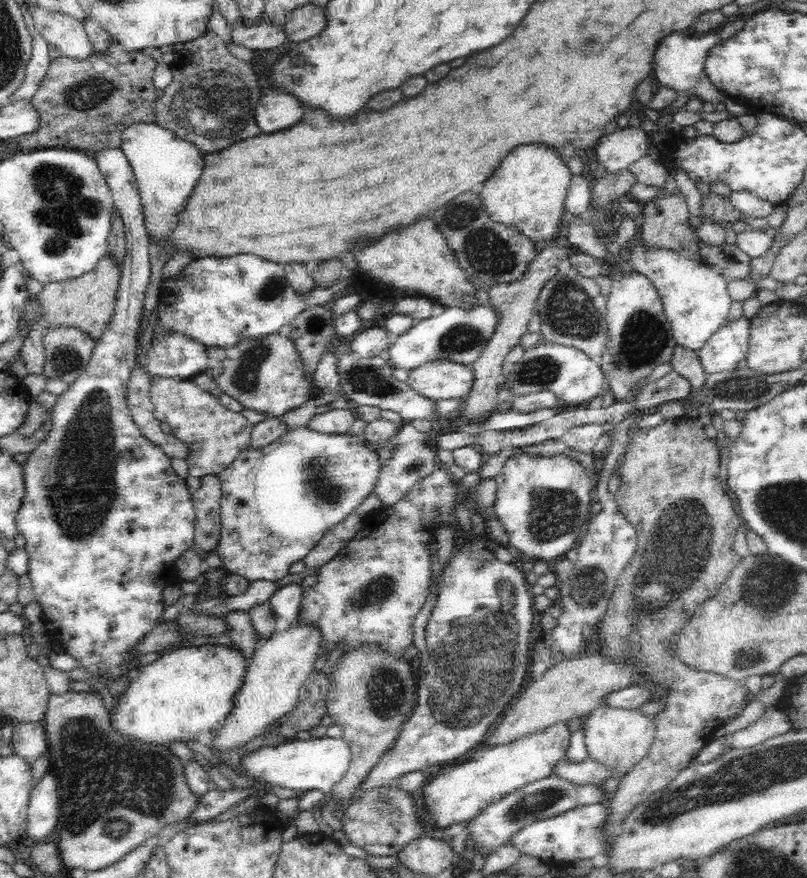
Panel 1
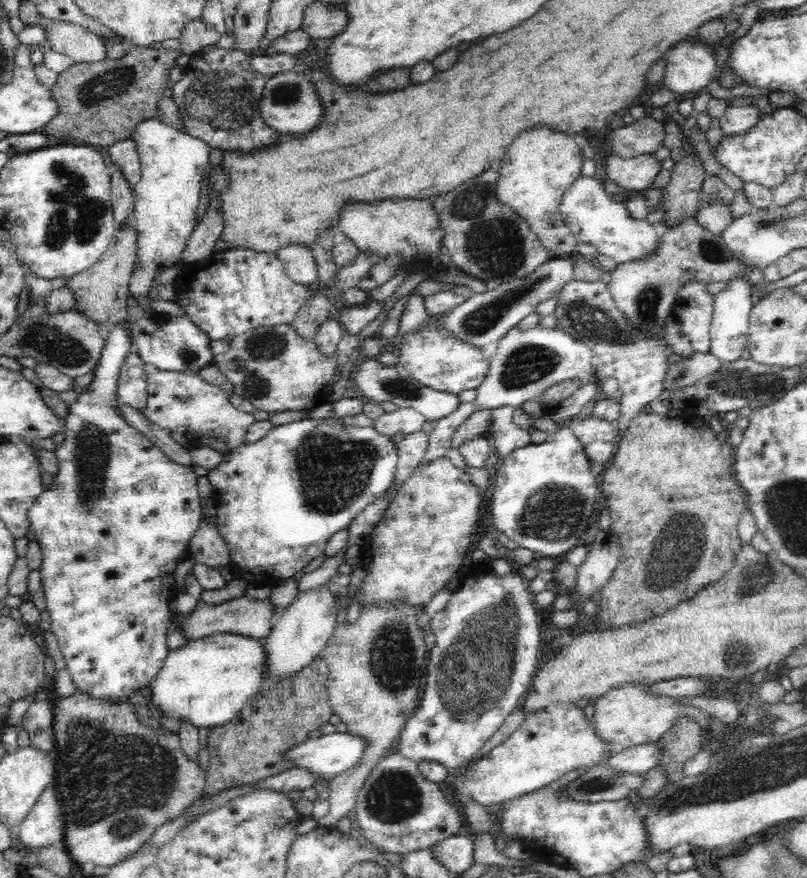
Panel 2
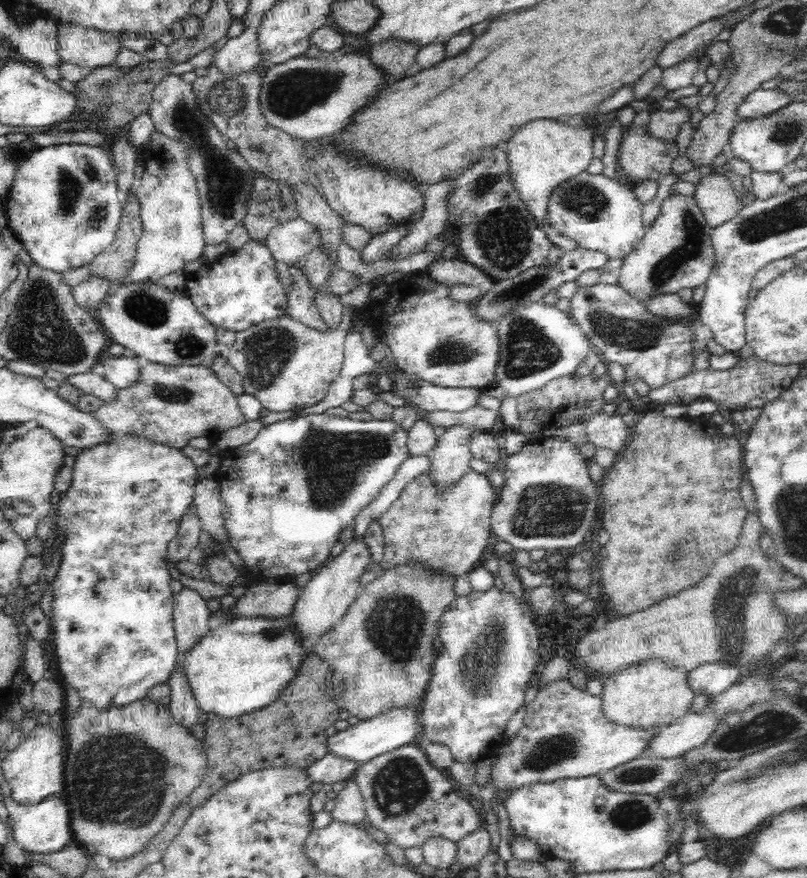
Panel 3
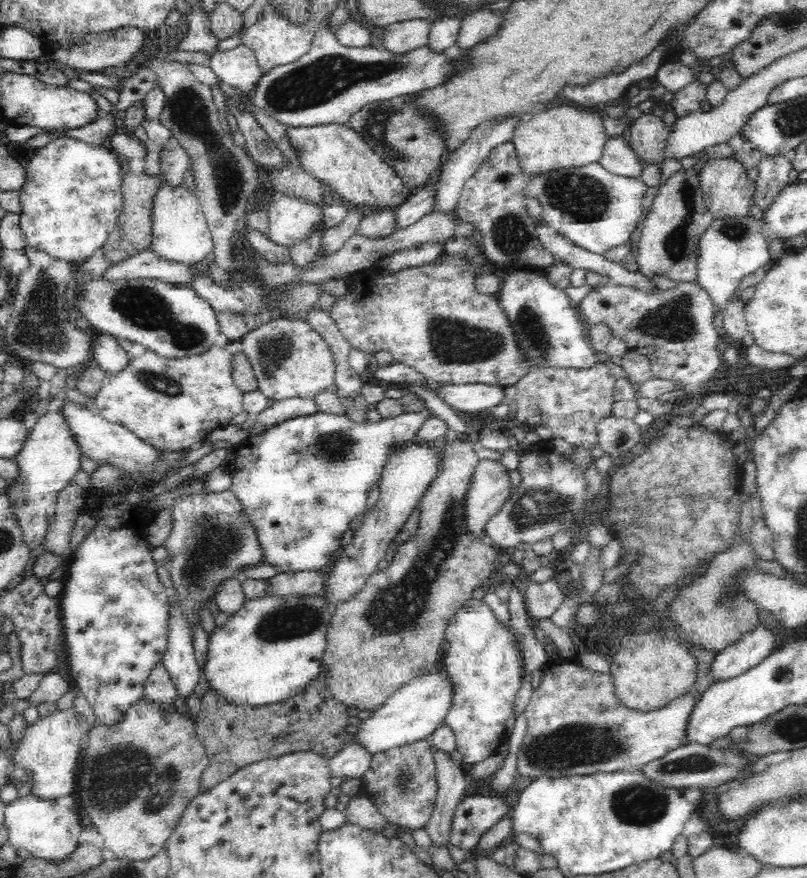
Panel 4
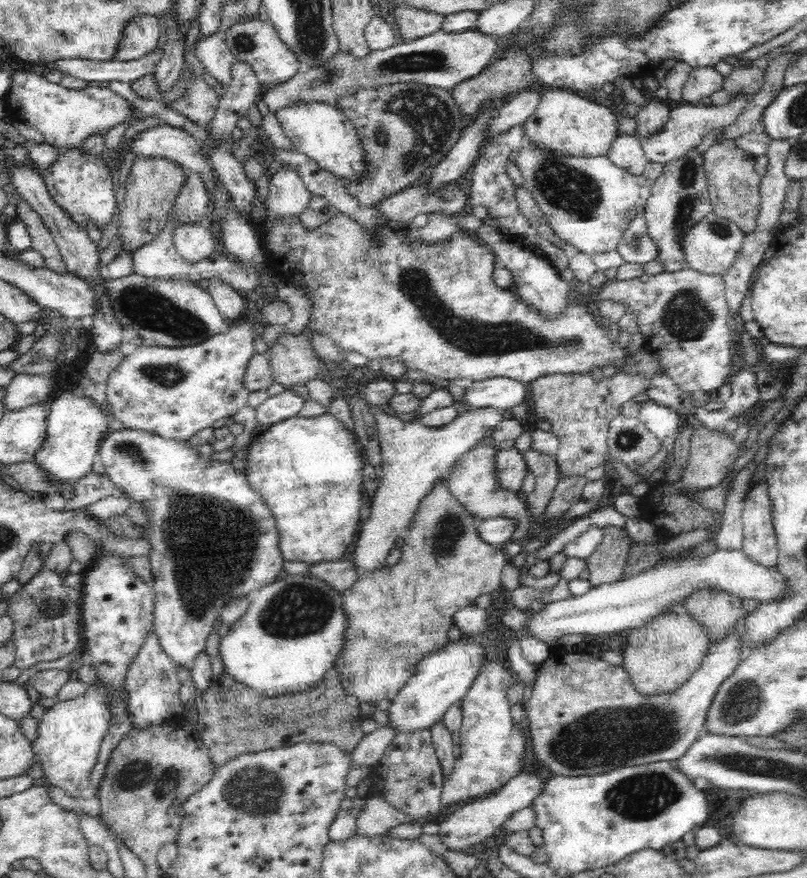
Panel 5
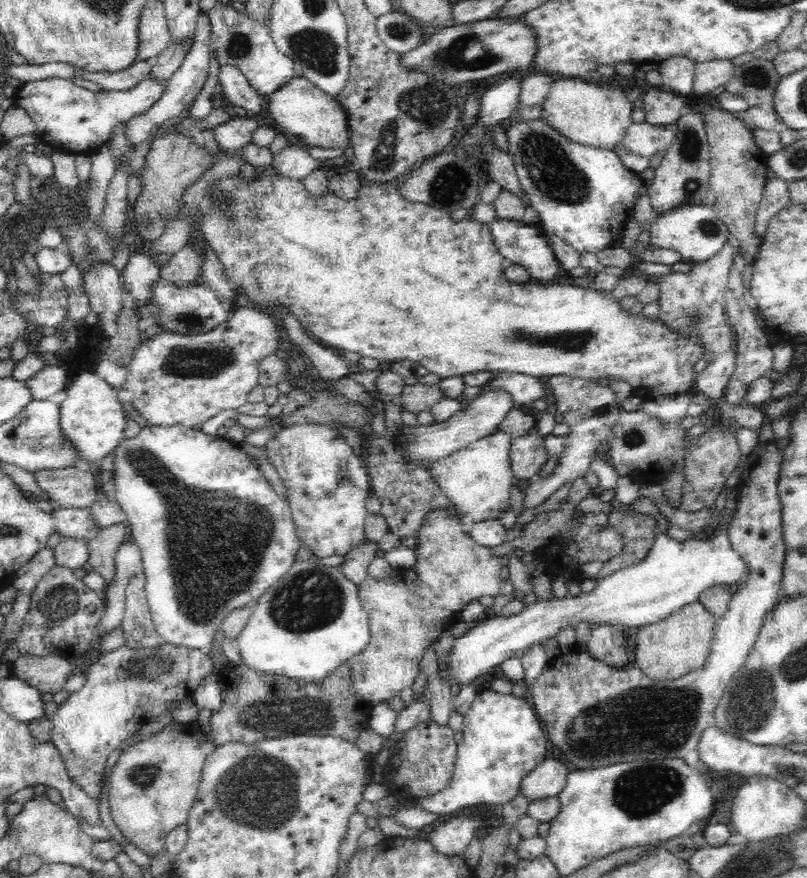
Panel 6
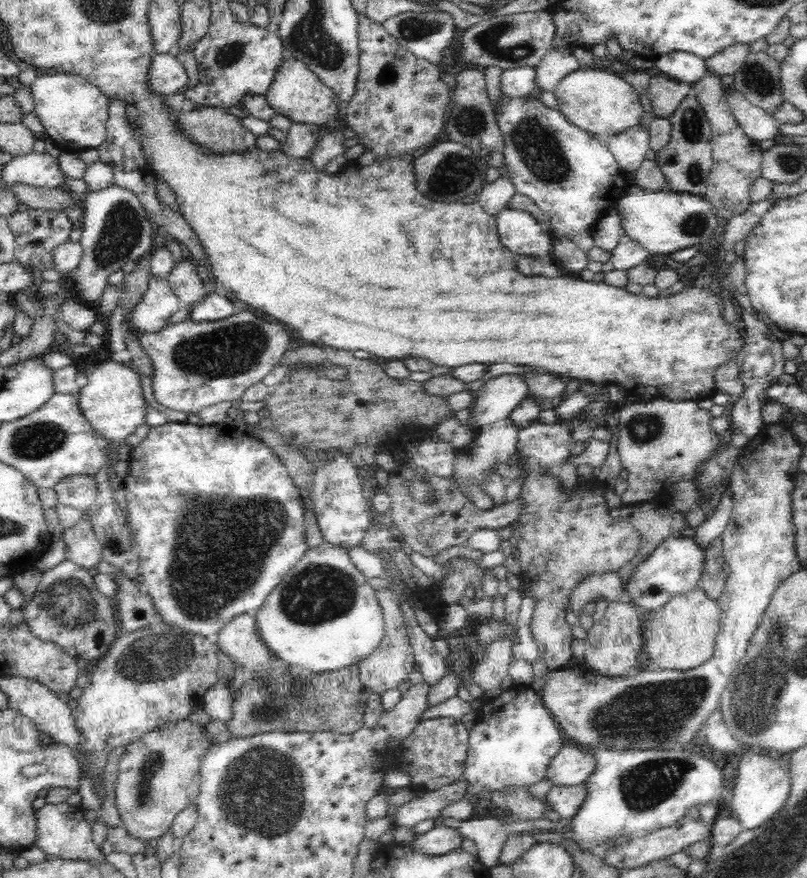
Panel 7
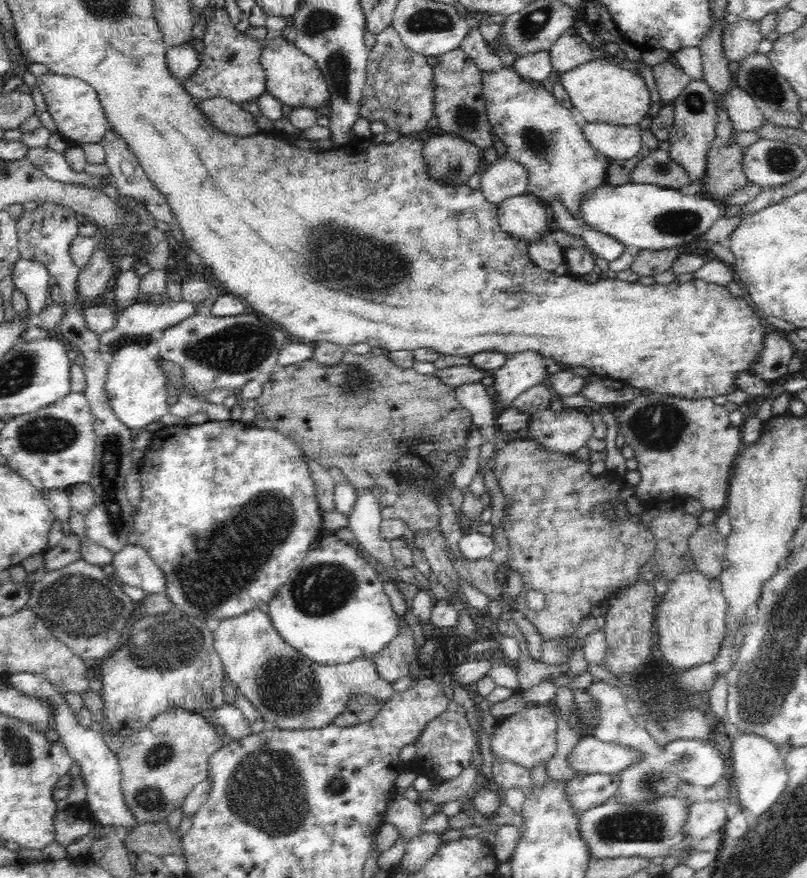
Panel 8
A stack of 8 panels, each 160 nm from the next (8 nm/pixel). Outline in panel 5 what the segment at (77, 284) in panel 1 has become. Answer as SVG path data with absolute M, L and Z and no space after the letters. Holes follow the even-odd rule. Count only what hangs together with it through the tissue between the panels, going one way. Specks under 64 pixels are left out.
M136 157L126 178L125 195L122 210L118 214L118 236L122 240L122 248L133 252L137 248L152 242L166 225L168 212L174 208L175 200L186 182L184 165L164 158Z

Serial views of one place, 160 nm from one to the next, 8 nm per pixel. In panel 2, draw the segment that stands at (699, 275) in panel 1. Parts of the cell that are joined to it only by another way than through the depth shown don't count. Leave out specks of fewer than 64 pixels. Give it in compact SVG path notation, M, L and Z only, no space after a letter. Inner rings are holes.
M582 174L564 192L559 210L565 227L578 242L590 242L592 246L596 246L599 254L610 256L618 265L630 260L640 260L652 253L667 228L664 224L650 224L646 219L632 218L627 204L616 196L608 196L600 180ZM686 283L677 292L672 310L695 353L709 353L710 350L713 295L706 291L706 286L708 283Z

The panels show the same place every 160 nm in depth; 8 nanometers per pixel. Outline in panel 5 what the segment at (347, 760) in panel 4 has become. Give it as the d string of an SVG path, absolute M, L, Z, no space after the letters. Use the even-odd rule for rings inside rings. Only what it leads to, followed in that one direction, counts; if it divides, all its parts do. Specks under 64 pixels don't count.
M389 724L365 734L351 752L351 765L372 768L382 758L386 747L394 740L394 735L395 730Z

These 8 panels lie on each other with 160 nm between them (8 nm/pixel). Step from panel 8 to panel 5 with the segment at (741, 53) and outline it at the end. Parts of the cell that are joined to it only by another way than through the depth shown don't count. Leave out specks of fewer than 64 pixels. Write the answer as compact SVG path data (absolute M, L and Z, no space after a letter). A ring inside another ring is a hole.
M713 66L693 68L682 90L682 102L700 105L702 98L723 89L724 80Z

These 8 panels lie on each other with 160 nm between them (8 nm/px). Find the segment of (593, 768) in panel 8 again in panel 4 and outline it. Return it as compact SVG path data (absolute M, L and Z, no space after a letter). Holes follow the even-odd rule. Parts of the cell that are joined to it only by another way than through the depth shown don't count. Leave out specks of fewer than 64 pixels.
M507 795L464 796L453 812L450 844L471 854L480 838L508 814L508 810L510 804Z

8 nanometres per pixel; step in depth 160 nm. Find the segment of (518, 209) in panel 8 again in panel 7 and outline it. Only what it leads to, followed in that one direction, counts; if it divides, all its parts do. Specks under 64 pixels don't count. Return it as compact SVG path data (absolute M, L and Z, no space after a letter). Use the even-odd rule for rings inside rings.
M507 208L496 216L502 246L520 256L551 258L554 237L538 218L526 211Z

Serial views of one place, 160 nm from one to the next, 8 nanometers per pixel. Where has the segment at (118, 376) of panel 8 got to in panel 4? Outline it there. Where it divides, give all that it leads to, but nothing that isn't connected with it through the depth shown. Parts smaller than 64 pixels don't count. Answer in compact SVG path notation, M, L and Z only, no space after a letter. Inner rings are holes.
M56 410L48 411L38 418L21 451L13 458L19 475L15 481L8 482L4 492L14 501L17 508L14 513L18 517L23 539L31 552L43 543L49 525L46 514L55 508L59 492L71 483L74 475L80 470L81 455L79 444L76 444L75 437L68 428L66 416ZM26 498L28 502L25 502Z

